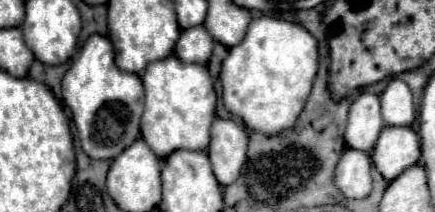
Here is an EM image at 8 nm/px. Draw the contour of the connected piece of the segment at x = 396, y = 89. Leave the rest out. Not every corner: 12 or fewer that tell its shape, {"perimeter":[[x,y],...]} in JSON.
{"perimeter":[[389,80],[381,94],[387,126],[411,126],[415,106],[403,80]]}

